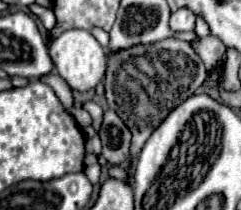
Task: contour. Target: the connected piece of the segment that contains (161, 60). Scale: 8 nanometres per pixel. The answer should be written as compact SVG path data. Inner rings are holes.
M177 37L163 39L159 43L135 45L127 51L107 53L107 71L105 71L105 99L109 107L123 119L129 127L131 139L131 161L127 171L133 171L133 163L149 139L149 135L159 127L159 123L189 95L197 93L207 77L207 69L191 43L181 41ZM185 93L185 99L183 99Z

